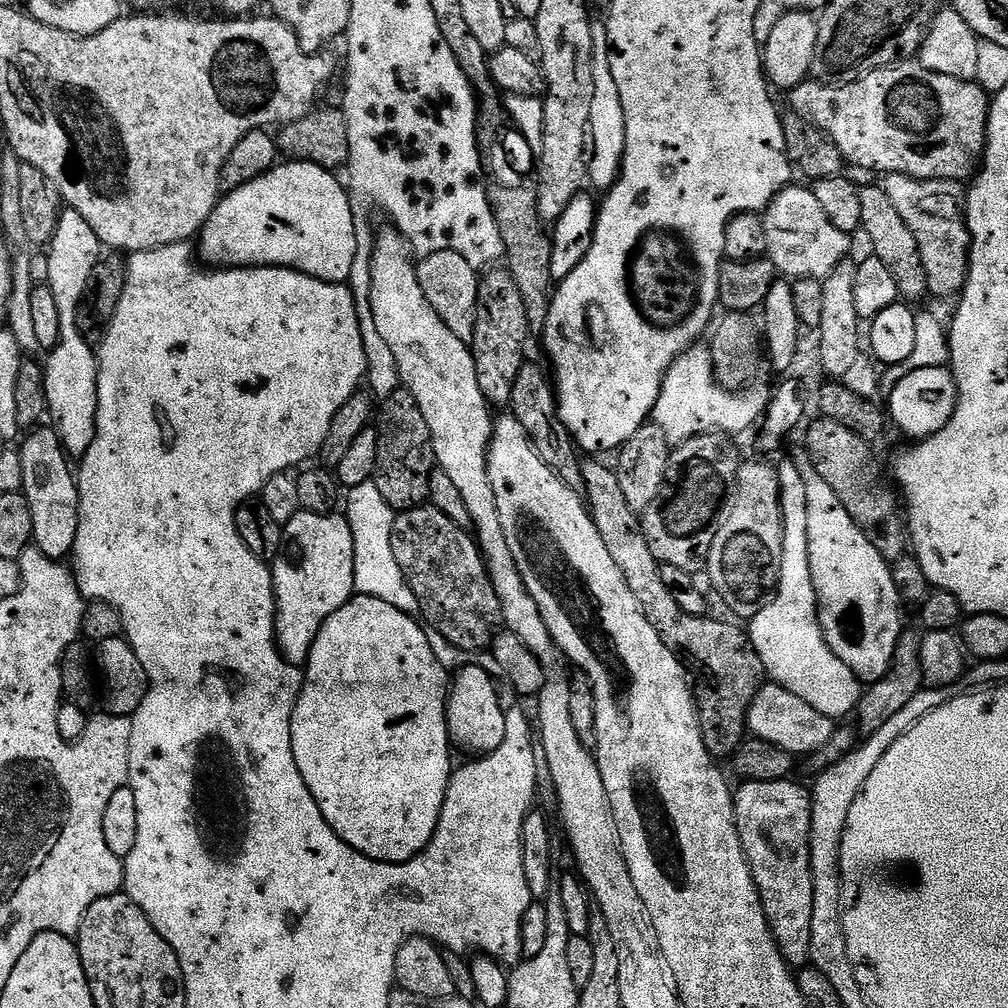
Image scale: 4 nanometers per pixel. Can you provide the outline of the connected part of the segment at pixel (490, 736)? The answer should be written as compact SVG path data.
M465 666L455 673L456 676L450 680L450 687L446 692L446 711L448 713L448 739L457 749L465 748L472 754L487 754L498 750L502 746L502 738L506 738L506 711L505 705L500 705L500 696L492 685L492 680L480 668Z

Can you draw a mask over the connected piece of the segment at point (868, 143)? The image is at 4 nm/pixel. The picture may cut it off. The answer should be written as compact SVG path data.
M919 62L891 64L889 68L879 68L849 84L829 86L809 78L791 89L790 96L791 111L829 136L849 165L857 164L879 174L964 182L977 171L988 142L989 93L973 81L934 74Z

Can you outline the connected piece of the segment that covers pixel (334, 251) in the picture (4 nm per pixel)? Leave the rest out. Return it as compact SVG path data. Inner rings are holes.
M280 162L266 174L254 178L254 182L246 182L246 186L221 195L200 231L199 259L216 268L292 268L328 284L347 282L358 250L357 213L345 185L332 176L335 175L329 169L310 162Z

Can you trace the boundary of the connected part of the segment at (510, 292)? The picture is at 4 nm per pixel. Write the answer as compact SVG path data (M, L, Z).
M492 270L485 276L479 281L477 290L476 329L470 347L484 399L492 406L508 406L512 403L514 378L526 362L524 343L530 337L526 306L522 306L522 294L518 294L518 286L514 286L507 271Z

